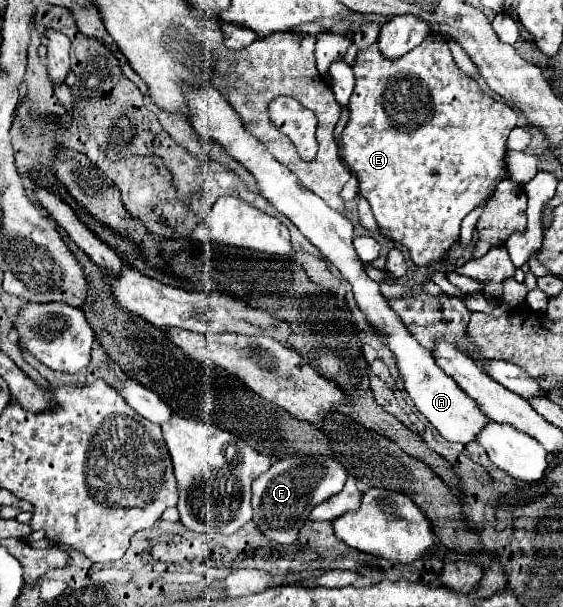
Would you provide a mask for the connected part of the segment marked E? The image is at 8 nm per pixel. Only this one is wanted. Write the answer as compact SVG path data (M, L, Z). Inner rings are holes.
M426 37L418 47L414 47L412 51L408 51L404 57L396 59L396 61L388 61L376 43L372 43L370 47L366 49L360 49L356 53L356 61L352 65L352 71L354 71L354 77L356 77L356 85L354 85L354 91L352 91L352 97L350 97L350 103L348 103L348 111L350 111L350 117L348 117L348 123L342 131L342 139L340 139L340 157L344 157L344 161L350 165L350 169L356 173L358 177L358 189L360 189L360 195L370 203L372 207L372 213L374 213L374 219L376 223L380 225L382 233L392 239L392 241L398 241L402 243L404 247L408 247L410 251L410 259L416 263L416 265L430 265L434 261L440 261L442 253L446 249L452 247L452 243L460 237L460 223L462 219L472 211L476 209L482 199L490 193L492 189L492 181L502 173L502 165L504 165L504 155L506 155L506 139L508 139L508 133L516 127L516 113L500 103L500 101L494 101L490 95L486 95L478 83L468 77L466 73L462 73L458 69L458 65L454 63L452 55L450 55L450 49L448 49L448 43L446 41L436 41L436 37Z

